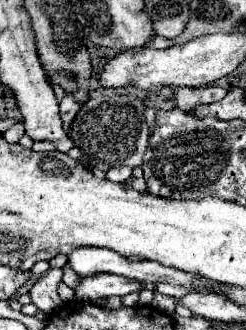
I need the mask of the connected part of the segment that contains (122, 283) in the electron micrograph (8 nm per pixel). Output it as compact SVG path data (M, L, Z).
M90 276L88 280L80 280L80 286L76 288L76 300L78 302L94 302L100 296L126 296L130 292L140 292L142 288L154 288L156 284L146 284L138 280L130 280L124 276Z

